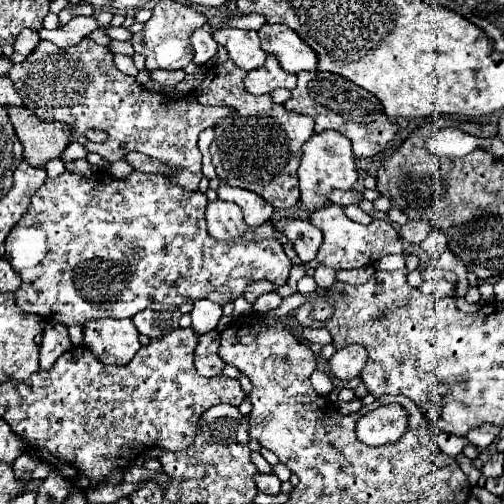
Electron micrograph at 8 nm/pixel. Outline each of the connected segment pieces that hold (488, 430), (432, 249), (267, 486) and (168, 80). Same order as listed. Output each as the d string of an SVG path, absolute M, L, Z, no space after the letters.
M479 424L479 426L475 426L473 430L469 430L467 440L469 440L473 446L477 446L477 448L485 448L485 446L489 446L491 442L497 440L499 430L501 430L501 428L497 428L497 426Z
M433 230L421 244L423 250L427 250L433 258L437 258L445 248L447 248L447 234L443 230Z
M257 474L257 486L259 486L259 492L263 494L279 494L281 492L281 480L275 476L275 474Z
M153 70L151 78L165 90L169 86L177 86L185 78L185 70Z

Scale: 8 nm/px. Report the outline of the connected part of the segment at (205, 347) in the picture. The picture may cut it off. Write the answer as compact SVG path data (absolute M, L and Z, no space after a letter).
M215 330L205 336L199 336L199 344L195 348L195 368L205 378L219 376L221 370L225 368L225 362L217 354L217 346L219 346L217 336L219 334Z

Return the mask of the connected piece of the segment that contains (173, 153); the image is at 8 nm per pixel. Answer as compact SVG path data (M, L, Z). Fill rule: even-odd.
M83 38L77 46L67 50L61 50L51 42L39 42L25 62L15 64L13 70L9 70L9 78L27 108L37 112L43 120L67 122L75 130L73 140L83 144L89 152L101 154L109 164L122 159L129 150L143 152L169 166L173 172L167 178L189 192L197 190L203 178L201 152L197 148L199 132L213 128L225 116L237 112L229 106L201 106L195 96L169 98L163 92L145 92L133 76L117 69L113 54L105 46L99 46L89 38ZM89 128L107 132L109 140L101 144L87 140L85 132Z

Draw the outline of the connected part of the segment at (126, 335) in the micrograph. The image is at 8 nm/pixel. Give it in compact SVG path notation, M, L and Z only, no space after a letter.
M99 318L83 324L83 342L105 364L127 364L139 350L139 332L131 318Z

